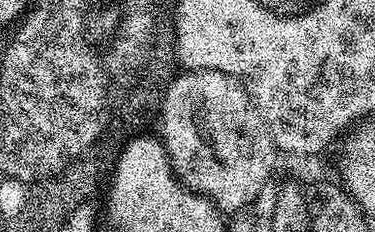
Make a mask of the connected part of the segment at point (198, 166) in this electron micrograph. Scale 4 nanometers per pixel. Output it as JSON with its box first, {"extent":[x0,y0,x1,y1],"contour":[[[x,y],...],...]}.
{"extent":[159,71,279,213],"contour":[[[185,71],[170,81],[169,88],[165,90],[165,95],[161,99],[159,119],[160,115],[161,132],[159,132],[159,138],[165,145],[165,152],[169,154],[169,164],[173,166],[173,172],[175,172],[177,178],[186,187],[190,187],[192,191],[211,200],[223,213],[232,213],[237,210],[252,208],[255,197],[259,197],[259,189],[263,189],[263,185],[267,185],[274,178],[273,166],[277,163],[279,152],[277,146],[273,143],[273,138],[263,121],[263,117],[257,112],[257,107],[253,104],[253,97],[249,94],[245,84],[233,75],[219,73],[218,71]]]}

